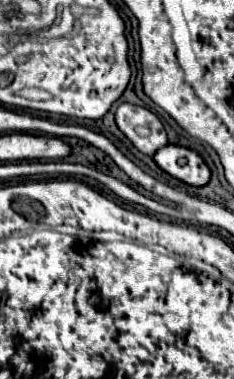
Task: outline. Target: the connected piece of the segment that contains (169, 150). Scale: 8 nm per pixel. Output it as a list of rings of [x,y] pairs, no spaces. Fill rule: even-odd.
[[[166,145],[154,155],[154,161],[168,175],[172,175],[192,187],[204,187],[210,181],[208,165],[202,161],[202,157],[198,153],[194,153],[186,147]]]

